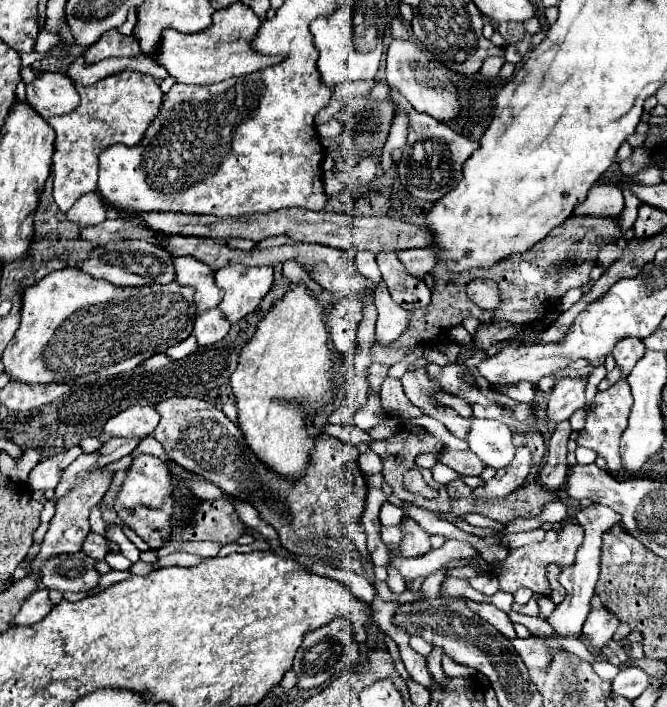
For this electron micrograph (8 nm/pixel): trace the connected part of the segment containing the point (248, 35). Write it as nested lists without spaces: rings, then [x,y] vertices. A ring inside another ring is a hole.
[[[231,4],[229,8],[217,10],[213,14],[213,26],[203,32],[181,34],[175,30],[165,30],[155,62],[165,66],[167,72],[183,84],[215,84],[233,76],[247,76],[259,72],[267,66],[275,66],[285,60],[285,56],[263,56],[253,50],[251,42],[259,26],[261,18],[247,4]]]

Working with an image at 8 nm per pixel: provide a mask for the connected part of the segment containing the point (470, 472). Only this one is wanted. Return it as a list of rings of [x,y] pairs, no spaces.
[[[445,448],[439,460],[463,476],[479,476],[485,468],[485,464],[473,452],[459,452]]]

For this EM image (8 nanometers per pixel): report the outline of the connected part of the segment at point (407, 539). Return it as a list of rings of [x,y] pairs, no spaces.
[[[405,516],[401,520],[401,530],[403,530],[403,540],[399,542],[399,556],[403,558],[421,556],[431,548],[429,534],[415,520]]]

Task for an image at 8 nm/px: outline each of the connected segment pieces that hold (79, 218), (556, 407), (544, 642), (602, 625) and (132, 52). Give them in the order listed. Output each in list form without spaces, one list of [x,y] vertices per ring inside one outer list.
[[[89,192],[83,194],[75,206],[65,212],[65,218],[77,226],[93,226],[105,220],[105,206],[93,192]]]
[[[585,378],[557,382],[547,402],[547,418],[553,422],[571,418],[571,414],[585,404],[585,384]]]
[[[515,638],[513,640],[513,648],[517,650],[517,654],[521,656],[526,666],[535,666],[535,668],[545,668],[549,662],[549,648],[555,644],[557,640],[551,638]]]
[[[607,608],[591,610],[591,614],[587,616],[587,622],[583,624],[583,634],[589,638],[593,646],[603,648],[611,640],[617,626],[619,626],[619,618],[611,614]]]
[[[109,30],[95,42],[95,46],[89,46],[85,52],[85,64],[95,64],[111,56],[125,56],[135,58],[141,54],[141,48],[133,36],[121,36],[117,30]]]

